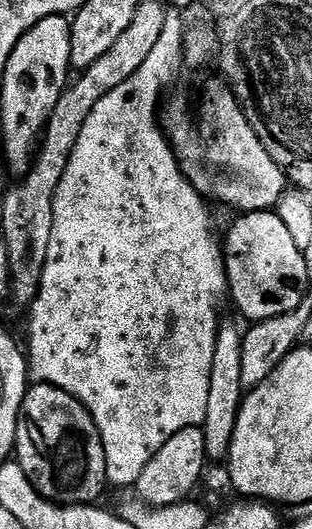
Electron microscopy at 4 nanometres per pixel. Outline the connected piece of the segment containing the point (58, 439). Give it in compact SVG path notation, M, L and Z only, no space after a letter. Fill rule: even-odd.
M43 381L37 385L29 387L18 422L17 461L22 463L29 458L42 457L43 464L50 469L59 488L70 493L68 498L71 503L97 503L97 498L108 490L106 449L98 425L94 423L89 408L81 402L70 398L60 400L64 392L59 386Z

